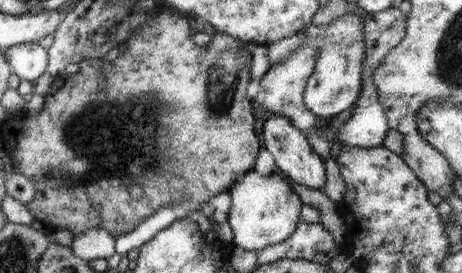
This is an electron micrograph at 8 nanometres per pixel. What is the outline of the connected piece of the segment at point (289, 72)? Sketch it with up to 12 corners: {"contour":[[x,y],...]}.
{"contour":[[303,42],[260,80],[254,99],[303,133],[331,122],[304,103],[317,50]]}

